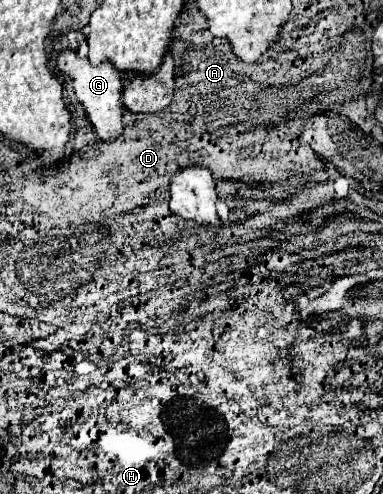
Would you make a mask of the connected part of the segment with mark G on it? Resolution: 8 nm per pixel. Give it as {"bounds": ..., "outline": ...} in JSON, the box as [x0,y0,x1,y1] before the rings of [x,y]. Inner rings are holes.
{"bounds":[57,49,123,141],"outline":[[[61,49],[57,55],[57,69],[63,71],[73,79],[73,89],[79,99],[79,103],[85,107],[87,117],[91,125],[95,127],[95,133],[103,141],[113,141],[121,135],[123,131],[123,121],[121,121],[121,111],[123,111],[123,97],[121,97],[121,75],[109,61],[103,61],[103,65],[91,65],[85,57],[81,57],[75,49]]]}

